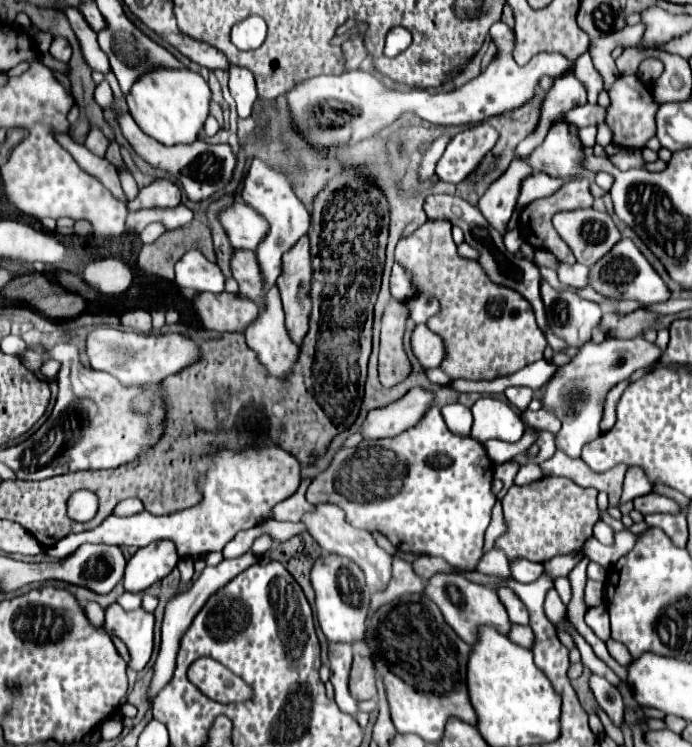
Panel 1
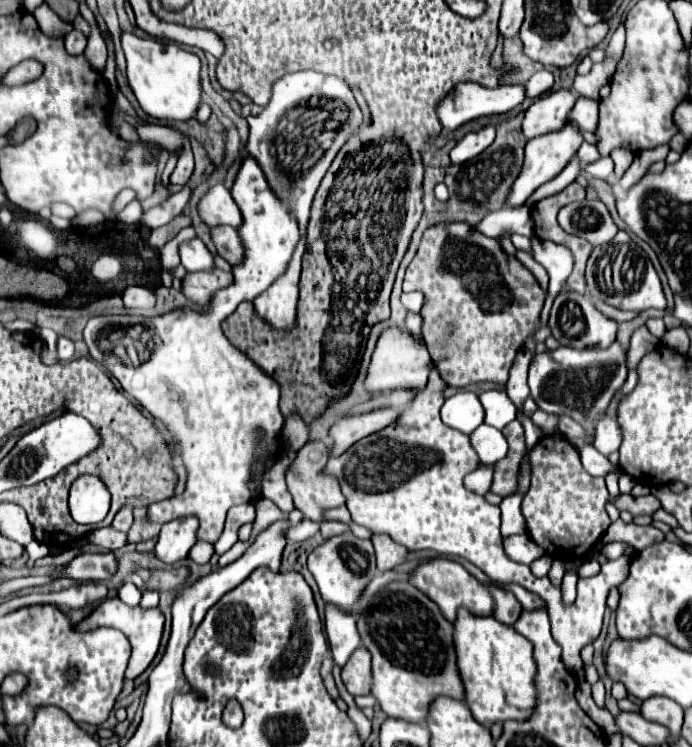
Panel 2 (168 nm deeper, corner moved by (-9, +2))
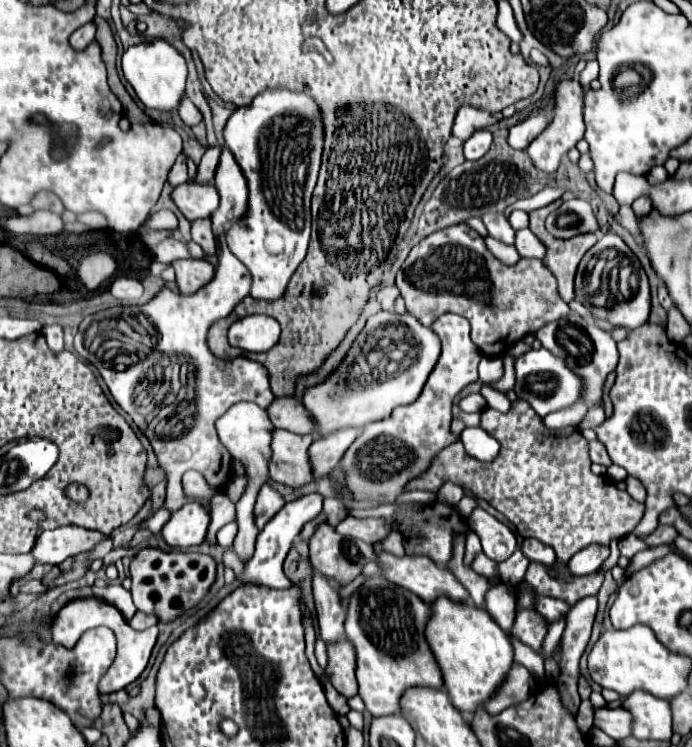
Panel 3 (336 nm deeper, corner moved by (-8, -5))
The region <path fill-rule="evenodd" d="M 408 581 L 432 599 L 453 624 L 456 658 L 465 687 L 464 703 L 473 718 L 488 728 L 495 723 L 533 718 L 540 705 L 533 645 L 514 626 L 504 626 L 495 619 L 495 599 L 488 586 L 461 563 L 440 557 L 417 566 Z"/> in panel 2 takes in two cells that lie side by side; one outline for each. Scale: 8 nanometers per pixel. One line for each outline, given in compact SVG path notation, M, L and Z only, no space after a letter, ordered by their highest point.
M433 558L425 564L420 564L412 572L409 580L419 591L425 593L429 599L432 599L439 610L443 613L445 619L451 624L458 618L459 610L470 611L477 617L494 616L495 599L491 595L488 586L478 581L474 575L461 565L459 562Z
M466 610L458 611L458 618L453 622L453 627L456 658L465 687L464 703L469 706L473 718L488 728L495 723L506 724L509 720L526 722L533 718L540 701L536 680L537 663L532 643L520 635L514 626L504 626L495 616L477 617Z

